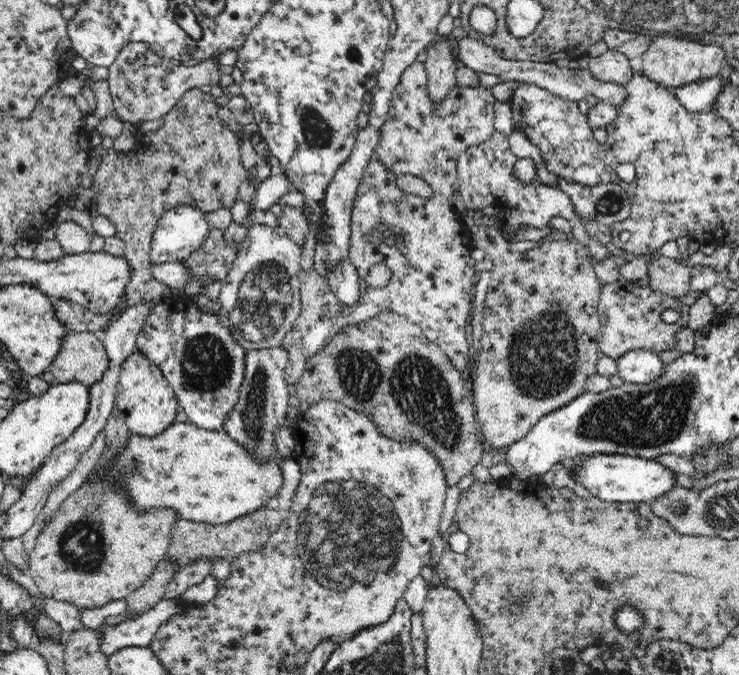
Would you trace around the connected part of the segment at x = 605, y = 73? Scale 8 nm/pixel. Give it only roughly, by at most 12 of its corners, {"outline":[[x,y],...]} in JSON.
{"outline":[[609,49],[590,59],[597,80],[622,86],[633,74],[629,59]]}

